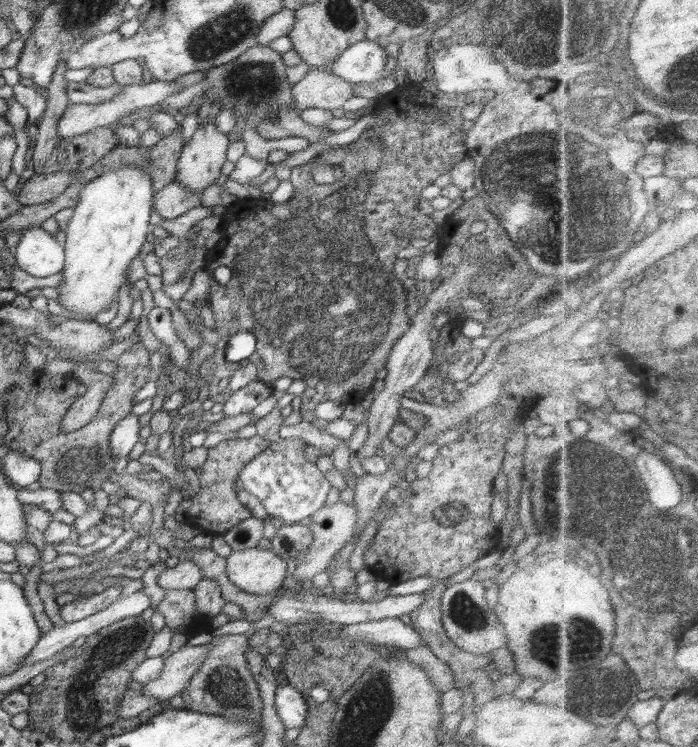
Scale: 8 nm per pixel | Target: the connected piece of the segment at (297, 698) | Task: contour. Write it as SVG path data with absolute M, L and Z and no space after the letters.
M290 684L281 686L275 691L275 703L278 718L282 720L286 730L302 728L305 725L309 710L304 697Z

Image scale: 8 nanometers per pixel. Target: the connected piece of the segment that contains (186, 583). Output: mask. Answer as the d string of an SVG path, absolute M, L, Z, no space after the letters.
M185 558L175 567L166 567L156 578L157 584L164 590L193 589L204 578L202 567Z

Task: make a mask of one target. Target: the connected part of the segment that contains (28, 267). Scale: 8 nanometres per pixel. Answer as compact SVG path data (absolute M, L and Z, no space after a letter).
M41 226L23 229L13 255L24 272L37 278L60 273L65 266L65 246Z

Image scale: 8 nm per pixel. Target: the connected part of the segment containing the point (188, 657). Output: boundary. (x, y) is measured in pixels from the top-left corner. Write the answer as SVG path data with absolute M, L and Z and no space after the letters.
M179 646L164 660L162 674L156 680L142 684L141 693L158 701L183 694L192 676L200 669L209 652L209 646Z

